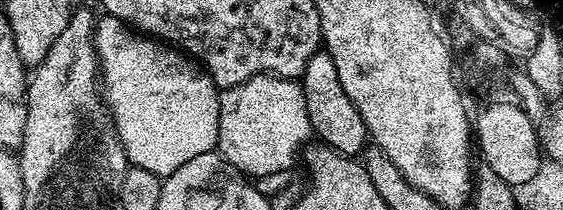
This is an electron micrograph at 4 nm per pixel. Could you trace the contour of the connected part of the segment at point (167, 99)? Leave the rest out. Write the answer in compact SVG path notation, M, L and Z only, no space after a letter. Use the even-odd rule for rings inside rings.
M104 16L101 22L99 19L95 23L94 41L96 56L100 60L104 101L131 165L146 168L146 172L167 176L178 172L182 164L190 164L194 156L210 154L216 150L220 119L218 87L191 57L171 45L137 32L111 16Z

